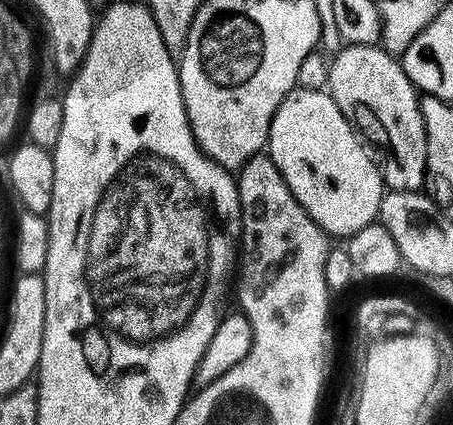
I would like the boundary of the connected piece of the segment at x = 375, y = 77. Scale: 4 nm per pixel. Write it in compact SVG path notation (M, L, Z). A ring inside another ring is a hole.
M348 43L333 52L329 64L330 72L326 82L328 94L334 98L336 105L344 113L344 117L353 123L359 136L376 152L380 160L383 184L392 191L422 191L428 179L426 174L426 126L422 120L419 92L414 83L408 81L401 62L381 46L372 43L368 45Z

